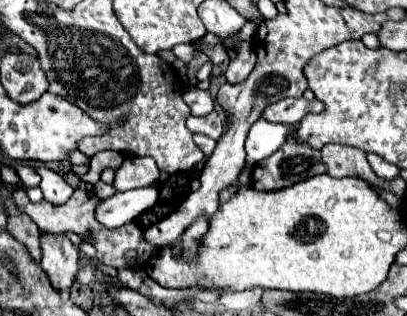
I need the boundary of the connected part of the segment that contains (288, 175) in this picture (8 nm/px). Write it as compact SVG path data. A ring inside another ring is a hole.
M290 132L272 156L254 164L252 184L256 190L278 190L316 174L324 174L320 150L296 142L296 132Z

